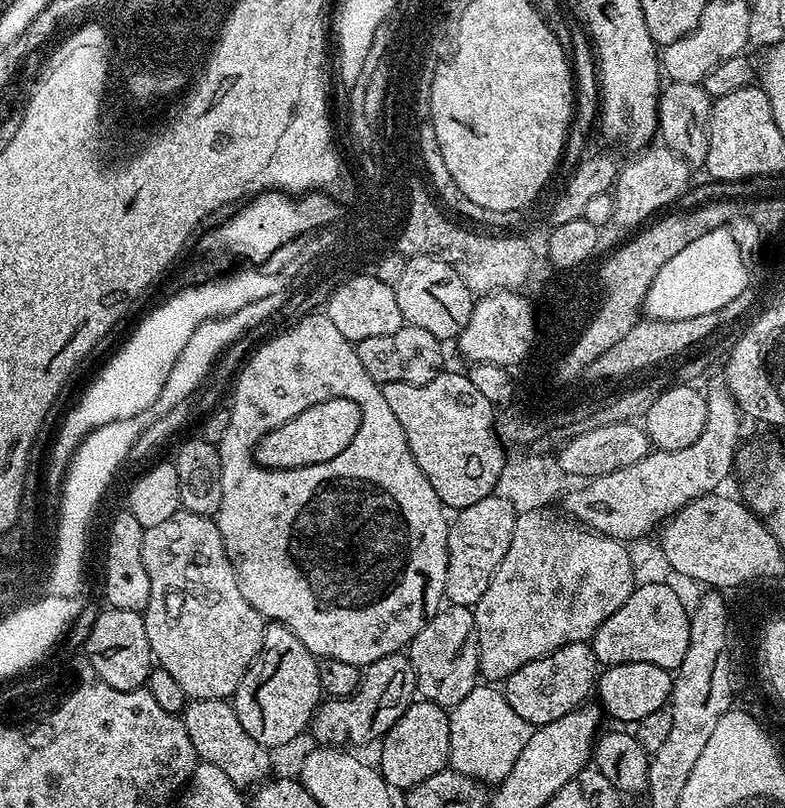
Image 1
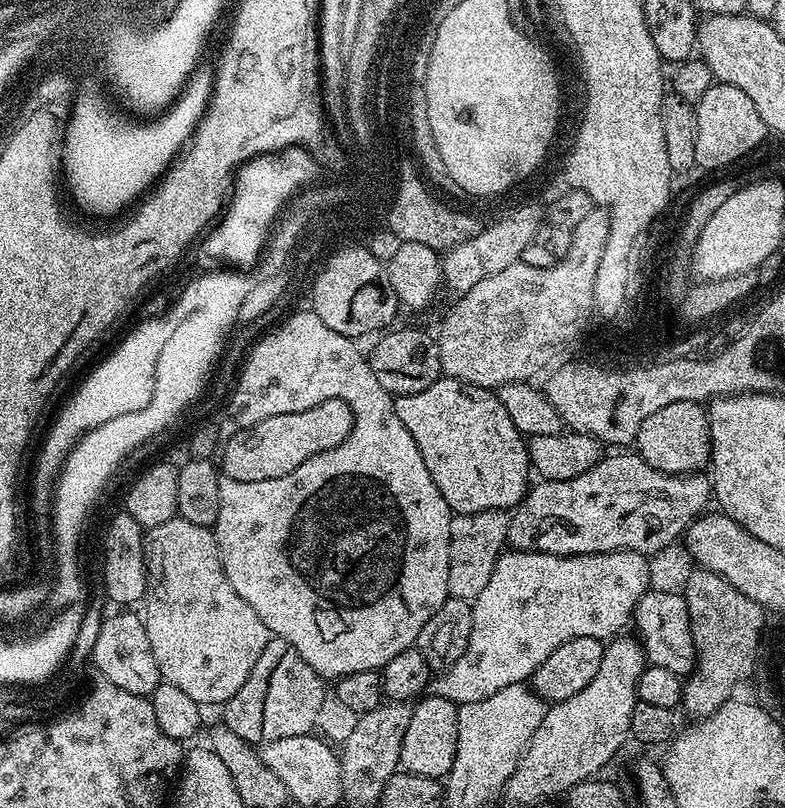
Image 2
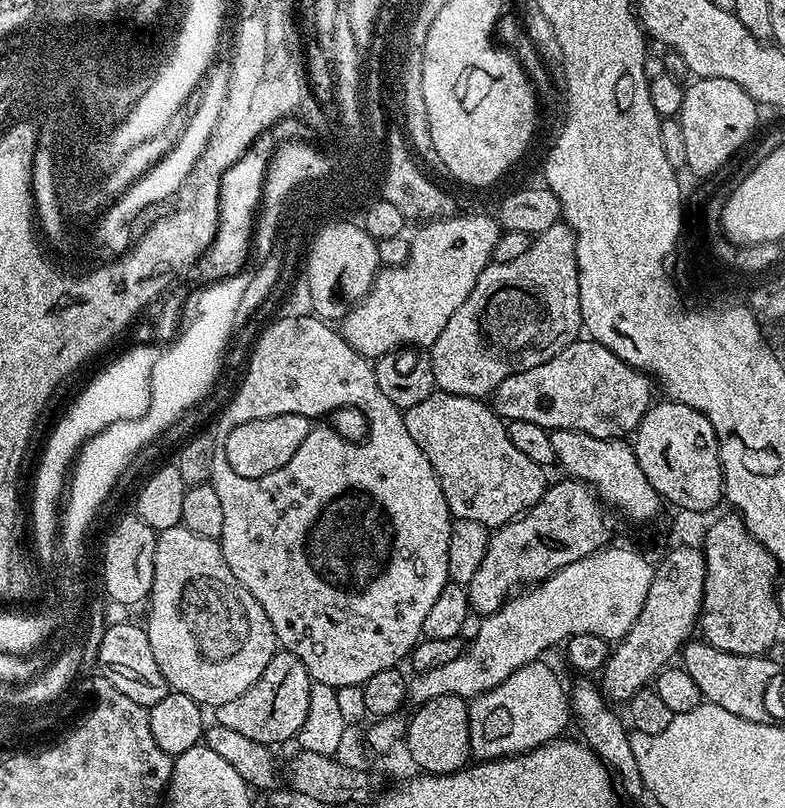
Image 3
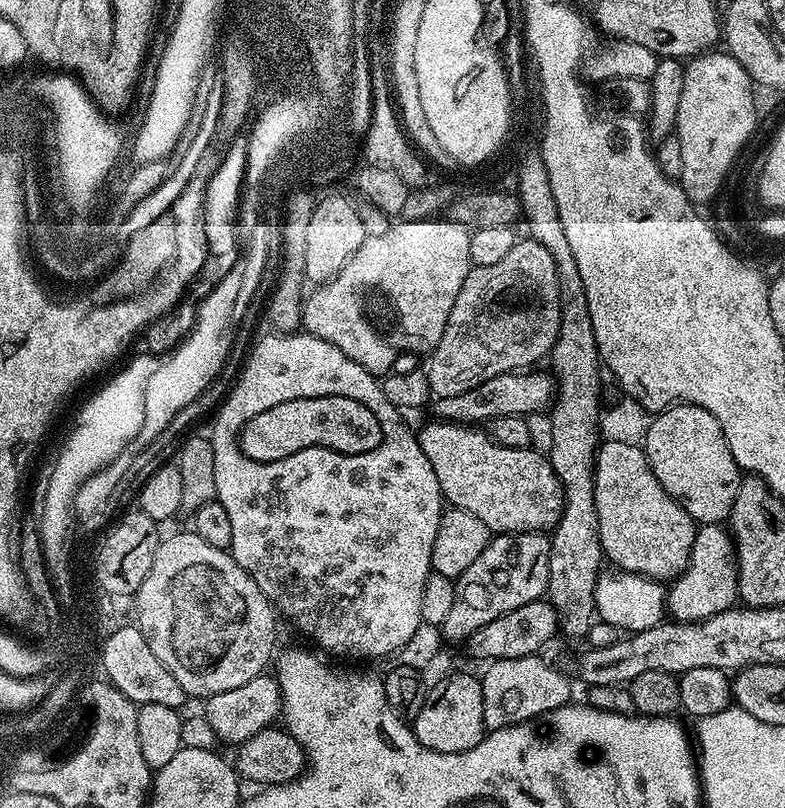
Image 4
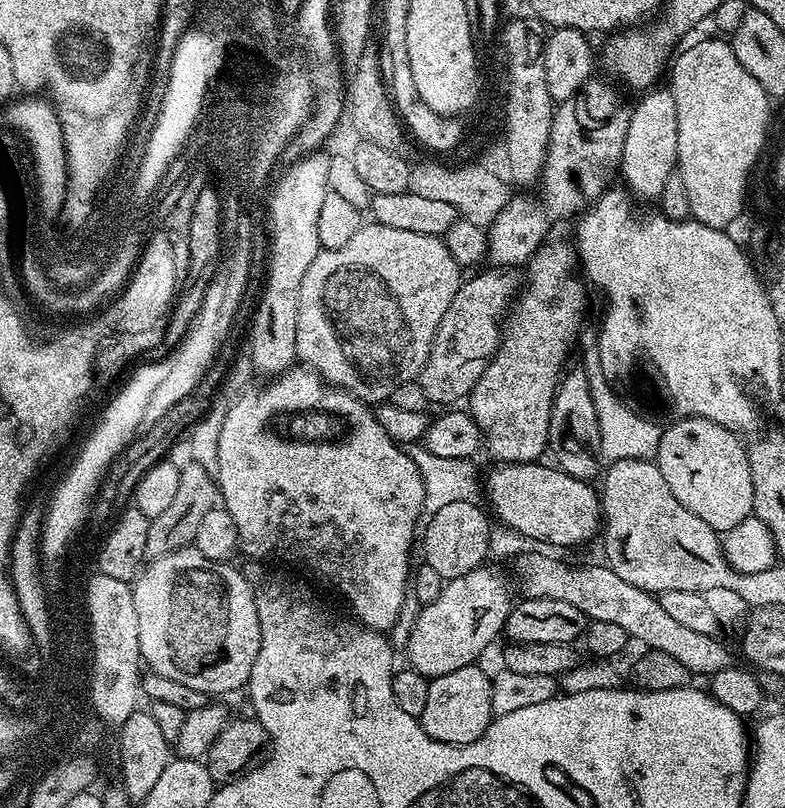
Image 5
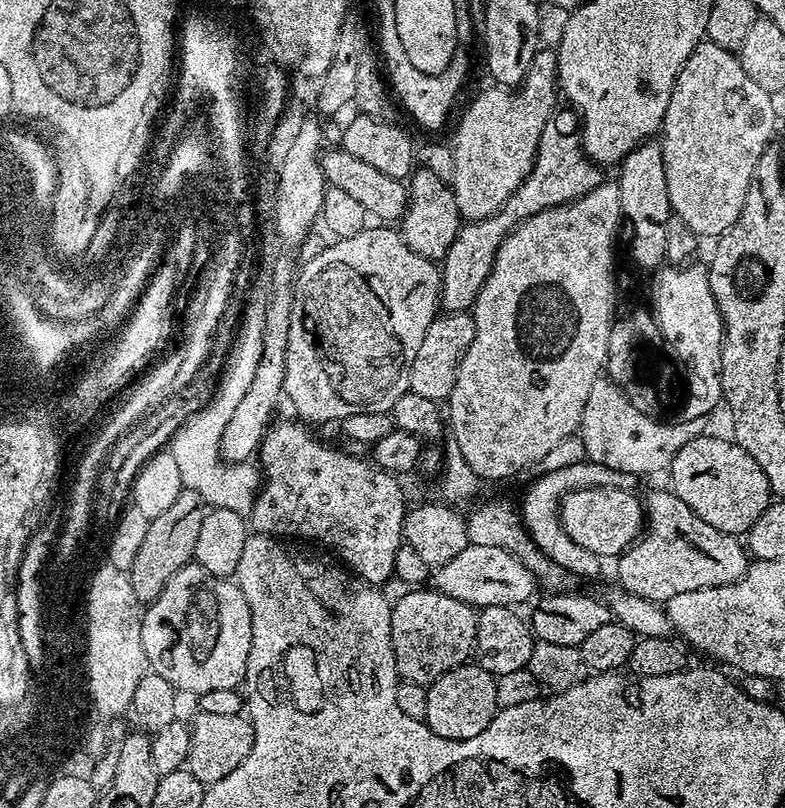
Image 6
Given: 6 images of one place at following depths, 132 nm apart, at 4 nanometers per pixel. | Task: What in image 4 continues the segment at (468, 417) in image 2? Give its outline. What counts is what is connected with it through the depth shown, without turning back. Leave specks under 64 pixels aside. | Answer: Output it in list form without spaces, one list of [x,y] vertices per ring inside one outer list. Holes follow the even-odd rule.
[[[436,420],[431,423],[424,429],[419,429],[418,439],[422,446],[422,454],[426,454],[426,458],[430,458],[430,466],[434,466],[441,497],[451,507],[466,510],[466,514],[474,514],[474,518],[486,522],[489,533],[492,534],[547,533],[555,528],[563,514],[563,486],[547,455],[539,456],[538,453],[532,452],[531,447],[510,450],[506,446],[494,443],[488,437],[487,431],[476,426],[451,424],[448,420]]]

